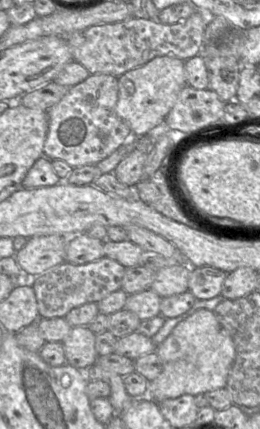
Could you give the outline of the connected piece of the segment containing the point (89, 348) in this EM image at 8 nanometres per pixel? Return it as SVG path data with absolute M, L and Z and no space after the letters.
M87 326L73 327L69 335L62 341L66 364L78 369L92 366L99 355L95 348L96 334Z

